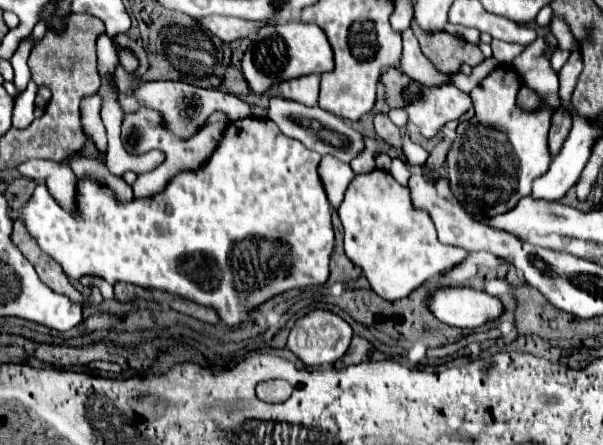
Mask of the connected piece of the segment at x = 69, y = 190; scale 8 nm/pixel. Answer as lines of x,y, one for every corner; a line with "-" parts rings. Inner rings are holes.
29,160
19,164
17,170
23,178
47,182
52,197
61,208
65,208
69,214
77,212
77,176
69,166
49,160

